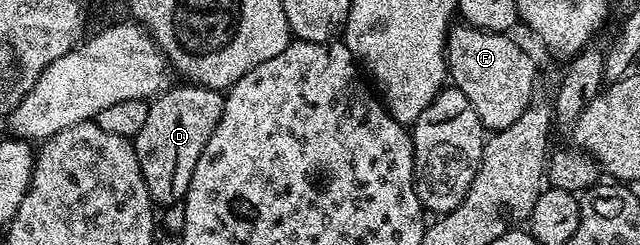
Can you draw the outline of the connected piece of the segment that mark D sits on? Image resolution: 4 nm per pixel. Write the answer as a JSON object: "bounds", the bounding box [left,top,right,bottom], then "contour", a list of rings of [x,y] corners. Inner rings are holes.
{"bounds":[134,83,225,207],"contour":[[[180,83],[180,86],[169,87],[149,104],[146,111],[146,124],[134,138],[138,167],[142,167],[142,179],[150,191],[153,202],[157,206],[167,207],[183,202],[186,191],[190,187],[190,179],[194,175],[194,167],[198,163],[198,155],[202,155],[202,147],[206,147],[206,139],[218,127],[218,119],[222,119],[222,107],[225,94],[218,89],[195,83]]]}

